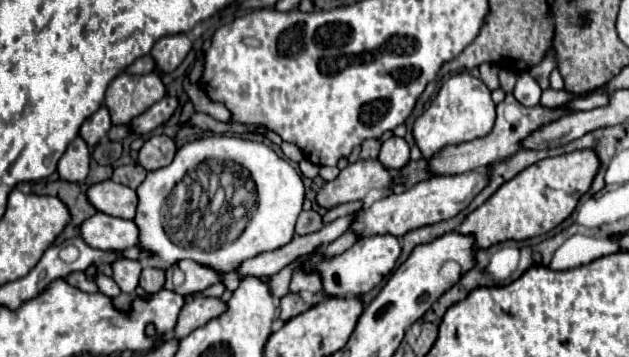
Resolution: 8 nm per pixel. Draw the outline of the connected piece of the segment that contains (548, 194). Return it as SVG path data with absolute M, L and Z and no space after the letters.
M592 150L544 158L516 174L516 178L504 182L504 186L500 186L482 206L464 218L456 232L472 236L474 250L490 248L504 240L528 240L546 234L574 212L578 198L588 192L598 166L600 160Z

